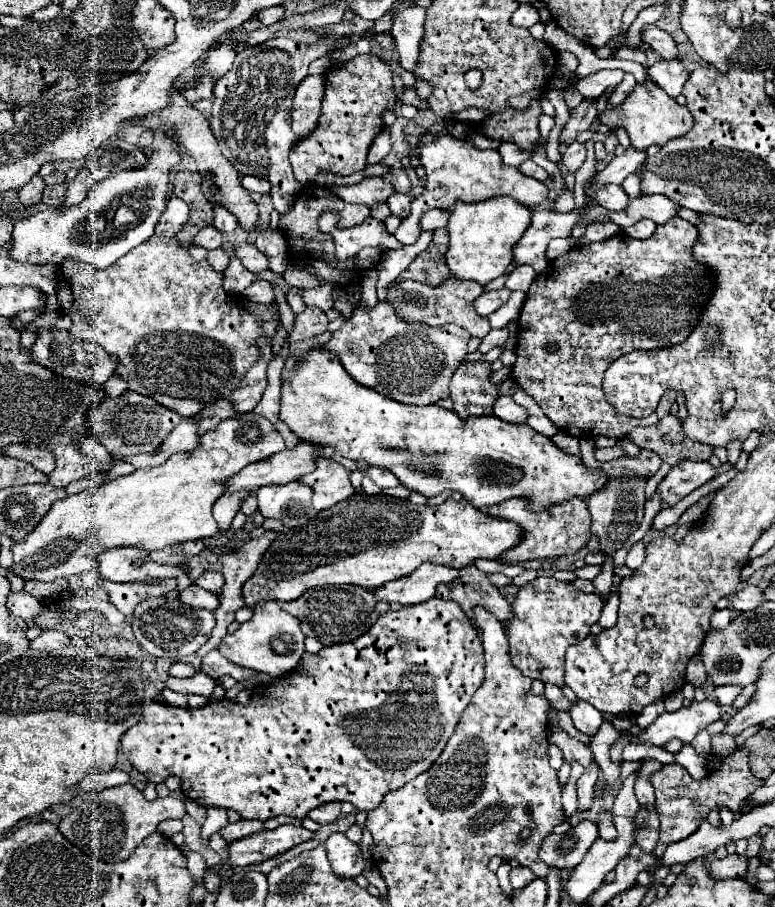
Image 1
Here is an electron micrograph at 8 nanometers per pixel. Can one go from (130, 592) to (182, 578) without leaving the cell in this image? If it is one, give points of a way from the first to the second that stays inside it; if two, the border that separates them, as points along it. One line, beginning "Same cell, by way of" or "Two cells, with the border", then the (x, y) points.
Two cells, with the border (106, 580), (109, 580), (110, 582), (125, 584), (128, 582), (144, 582), (144, 580), (151, 581), (154, 579), (176, 578), (178, 581), (178, 589)

